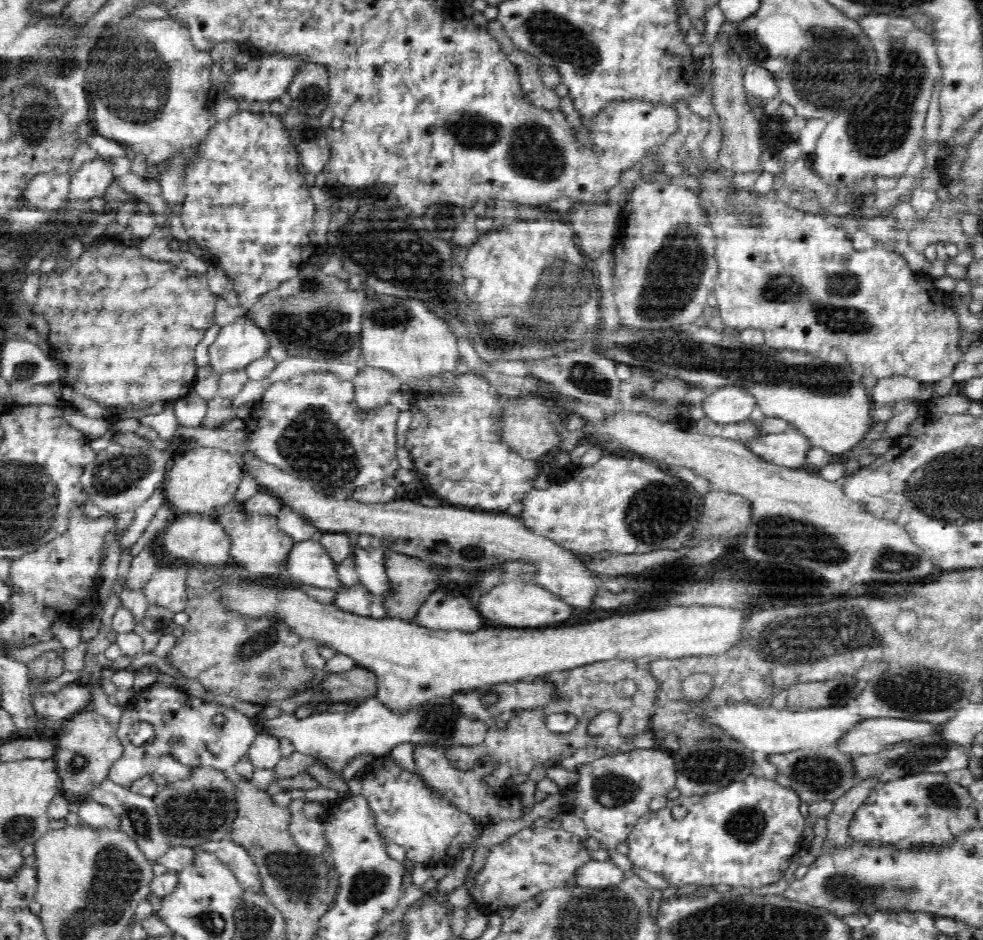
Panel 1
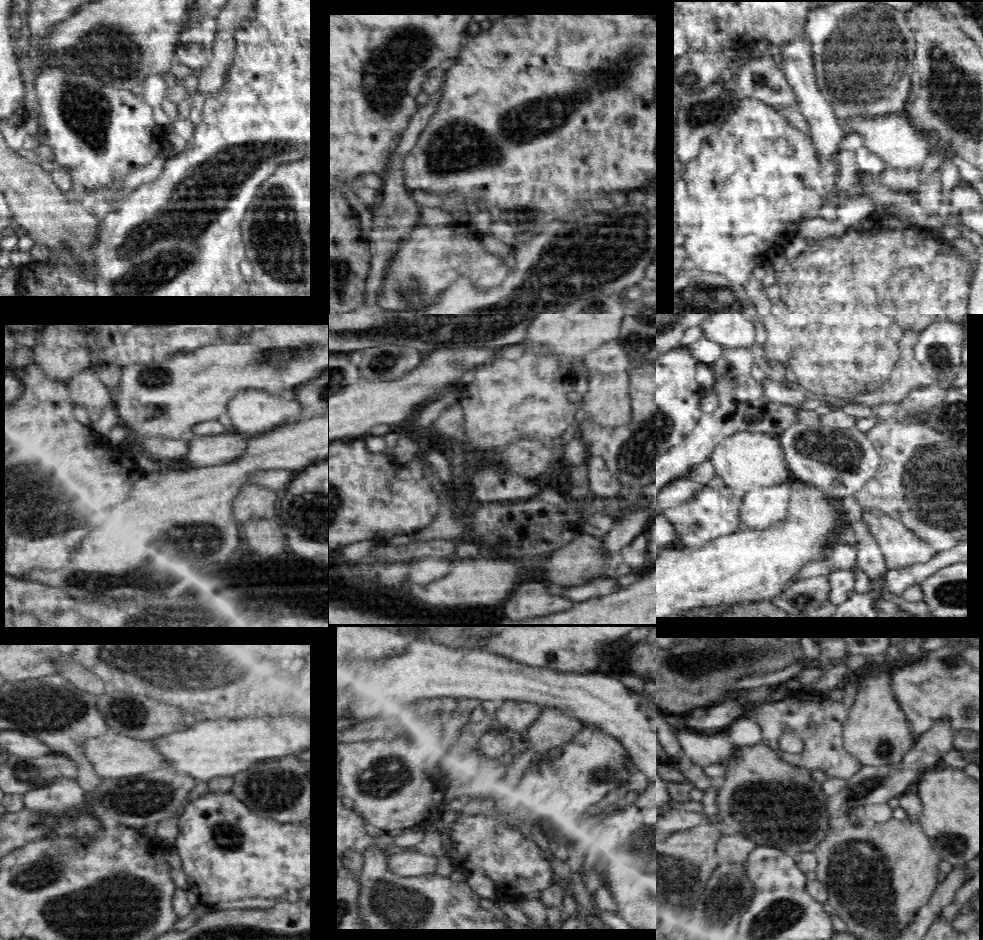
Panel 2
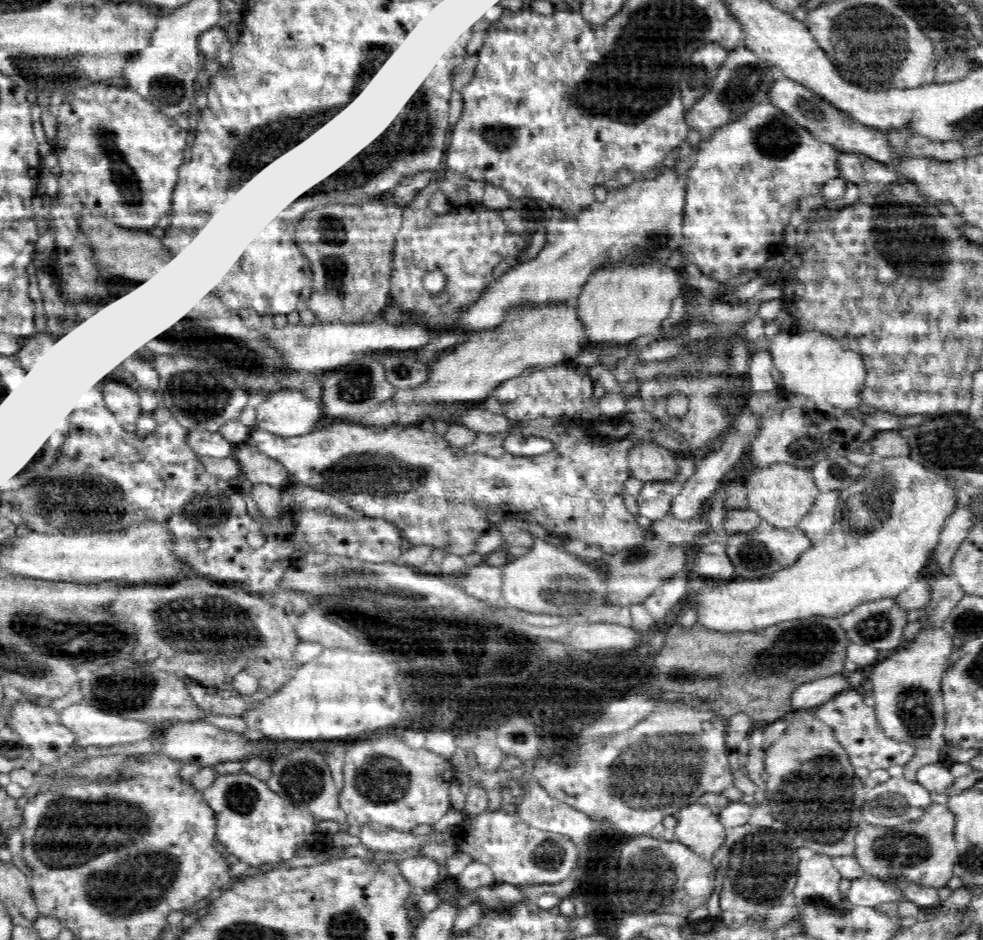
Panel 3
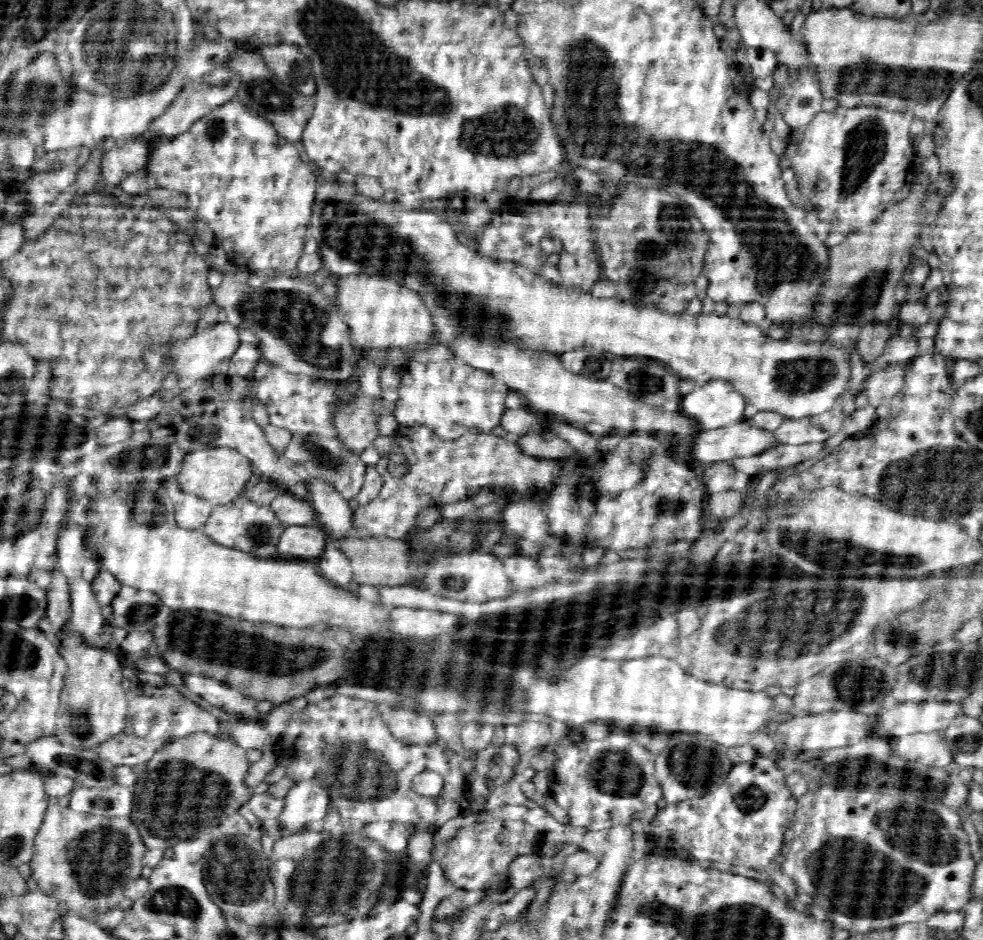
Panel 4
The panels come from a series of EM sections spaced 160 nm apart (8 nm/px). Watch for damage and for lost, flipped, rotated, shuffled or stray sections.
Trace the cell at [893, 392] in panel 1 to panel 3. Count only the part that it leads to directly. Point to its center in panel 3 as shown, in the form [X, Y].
[125, 404]

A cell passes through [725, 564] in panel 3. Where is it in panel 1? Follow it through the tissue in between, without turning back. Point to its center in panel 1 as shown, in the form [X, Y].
[307, 563]

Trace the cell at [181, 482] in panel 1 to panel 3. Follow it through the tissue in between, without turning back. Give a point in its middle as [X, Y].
[782, 494]

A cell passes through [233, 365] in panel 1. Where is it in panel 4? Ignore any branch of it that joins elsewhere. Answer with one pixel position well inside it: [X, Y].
[197, 357]

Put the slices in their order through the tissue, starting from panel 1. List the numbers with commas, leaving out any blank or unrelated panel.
1, 2, 4, 3

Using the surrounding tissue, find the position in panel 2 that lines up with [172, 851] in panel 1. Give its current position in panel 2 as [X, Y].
[796, 856]

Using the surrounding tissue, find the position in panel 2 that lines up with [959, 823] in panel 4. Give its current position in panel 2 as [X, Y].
[14, 847]

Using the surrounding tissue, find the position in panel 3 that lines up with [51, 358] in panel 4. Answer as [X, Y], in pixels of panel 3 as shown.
[949, 376]

